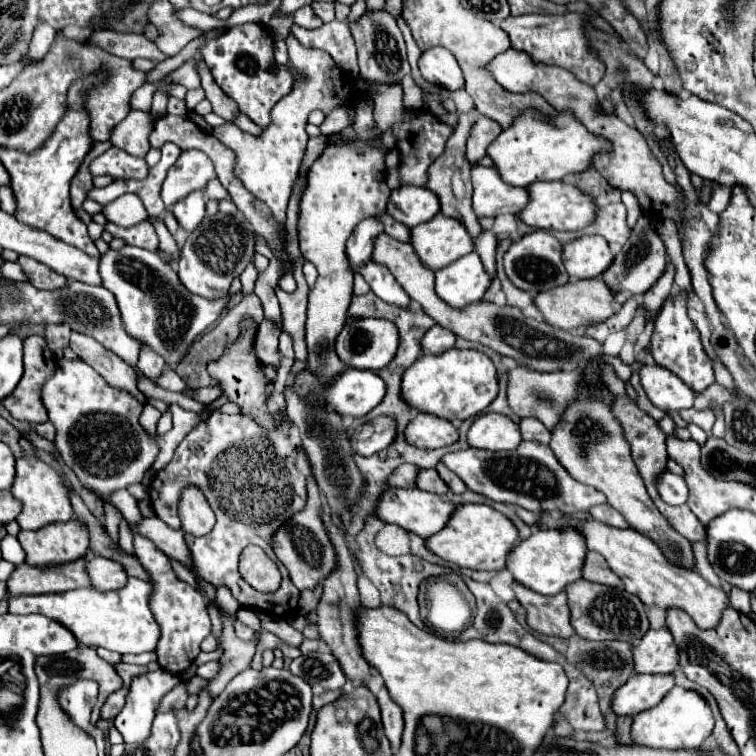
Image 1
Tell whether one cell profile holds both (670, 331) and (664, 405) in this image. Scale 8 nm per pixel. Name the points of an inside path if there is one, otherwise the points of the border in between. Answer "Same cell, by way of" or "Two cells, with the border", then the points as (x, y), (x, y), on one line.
Two cells, with the border (651, 361), (676, 374), (697, 395)

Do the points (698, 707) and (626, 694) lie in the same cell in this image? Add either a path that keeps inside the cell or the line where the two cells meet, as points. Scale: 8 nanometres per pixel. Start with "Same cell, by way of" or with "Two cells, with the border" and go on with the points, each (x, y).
Two cells, with the border (633, 717), (659, 704), (662, 698), (675, 686)

